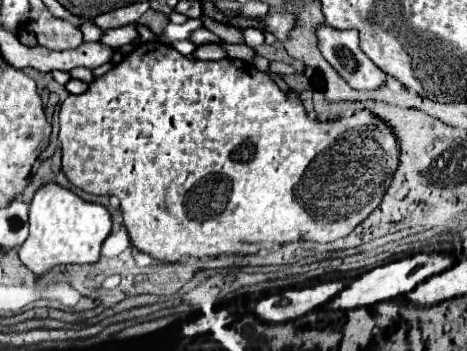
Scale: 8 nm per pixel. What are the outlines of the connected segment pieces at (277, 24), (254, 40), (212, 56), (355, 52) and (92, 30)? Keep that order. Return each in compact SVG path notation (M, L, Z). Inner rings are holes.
M284 11L266 15L266 17L262 17L262 21L266 23L266 31L274 33L276 39L280 39L280 41L286 41L288 33L296 27L296 17L292 13L284 13Z
M245 28L242 30L242 35L244 35L244 43L251 48L264 43L264 33L259 29Z
M214 43L196 47L196 51L194 51L192 55L194 55L196 59L202 59L202 61L218 61L218 59L228 57L228 53L226 53L220 45L214 45Z
M324 25L316 31L316 35L318 49L324 59L352 89L380 89L386 83L386 73L380 71L360 49L356 31L340 31Z
M84 21L78 29L82 31L84 41L98 41L98 39L104 35L104 31L102 31L100 27L96 27L92 21Z

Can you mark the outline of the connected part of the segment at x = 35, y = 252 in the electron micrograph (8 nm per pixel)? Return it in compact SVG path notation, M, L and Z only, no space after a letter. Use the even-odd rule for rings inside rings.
M48 183L30 203L30 237L20 247L20 261L34 273L46 275L56 265L86 265L100 259L100 245L110 235L112 221L98 203L88 203L72 191Z

